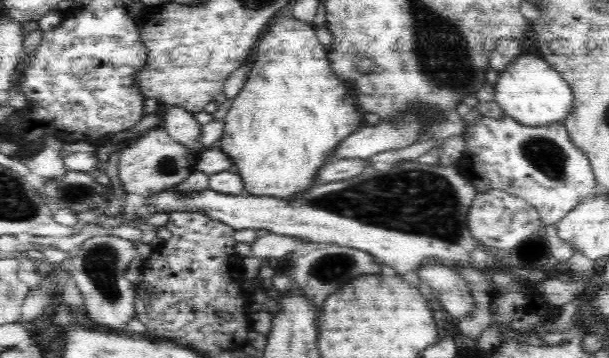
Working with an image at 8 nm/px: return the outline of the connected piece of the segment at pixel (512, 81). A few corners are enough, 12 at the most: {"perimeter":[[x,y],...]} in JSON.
{"perimeter":[[521,53],[494,86],[519,124],[564,122],[569,83],[541,57]]}

